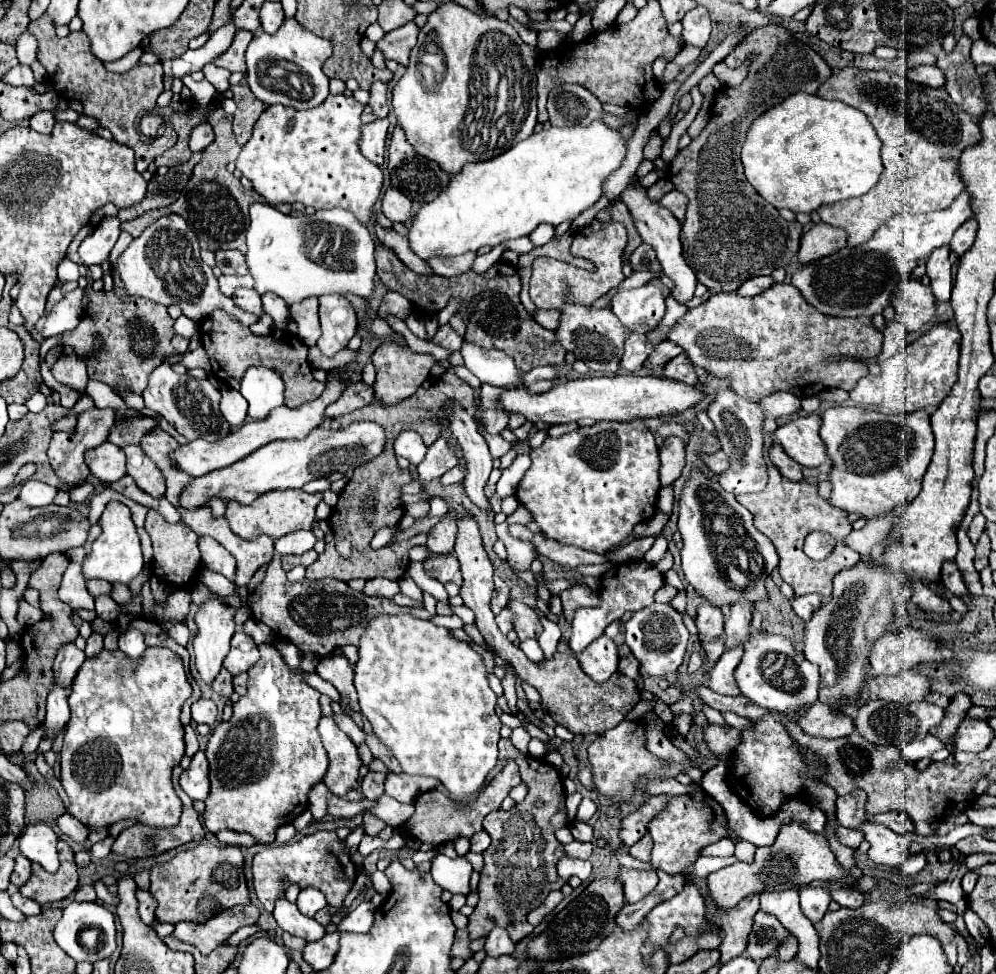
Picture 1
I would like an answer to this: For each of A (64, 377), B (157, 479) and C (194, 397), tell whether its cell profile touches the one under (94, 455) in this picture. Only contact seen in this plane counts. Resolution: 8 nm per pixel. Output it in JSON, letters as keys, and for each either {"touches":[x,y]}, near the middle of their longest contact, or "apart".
{"A":"apart","B":{"touches":[125,460]},"C":"apart"}

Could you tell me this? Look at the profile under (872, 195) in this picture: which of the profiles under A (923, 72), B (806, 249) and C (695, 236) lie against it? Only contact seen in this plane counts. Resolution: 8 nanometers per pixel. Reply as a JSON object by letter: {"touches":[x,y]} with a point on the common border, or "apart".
{"A":{"touches":[930,87]},"B":{"touches":[838,228]},"C":{"touches":[824,82]}}

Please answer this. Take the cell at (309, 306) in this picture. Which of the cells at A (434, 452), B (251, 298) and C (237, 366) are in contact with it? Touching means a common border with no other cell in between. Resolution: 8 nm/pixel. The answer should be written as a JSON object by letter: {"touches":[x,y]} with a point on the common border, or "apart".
{"A":"apart","B":"apart","C":{"touches":[301,340]}}

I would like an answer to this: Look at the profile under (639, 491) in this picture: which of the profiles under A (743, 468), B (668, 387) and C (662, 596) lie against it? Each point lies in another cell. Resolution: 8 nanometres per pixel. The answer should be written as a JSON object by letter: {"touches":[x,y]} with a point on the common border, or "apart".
{"A":"apart","B":{"touches":[618,421]},"C":"apart"}

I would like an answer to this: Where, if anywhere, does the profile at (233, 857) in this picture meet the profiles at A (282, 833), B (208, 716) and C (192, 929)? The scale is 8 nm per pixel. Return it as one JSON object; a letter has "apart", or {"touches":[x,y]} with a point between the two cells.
{"A":"apart","B":"apart","C":{"touches":[212,916]}}

